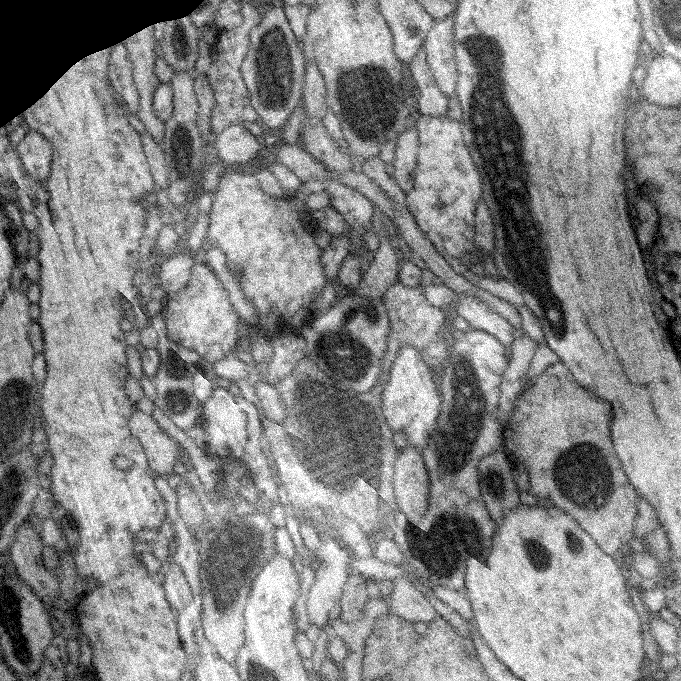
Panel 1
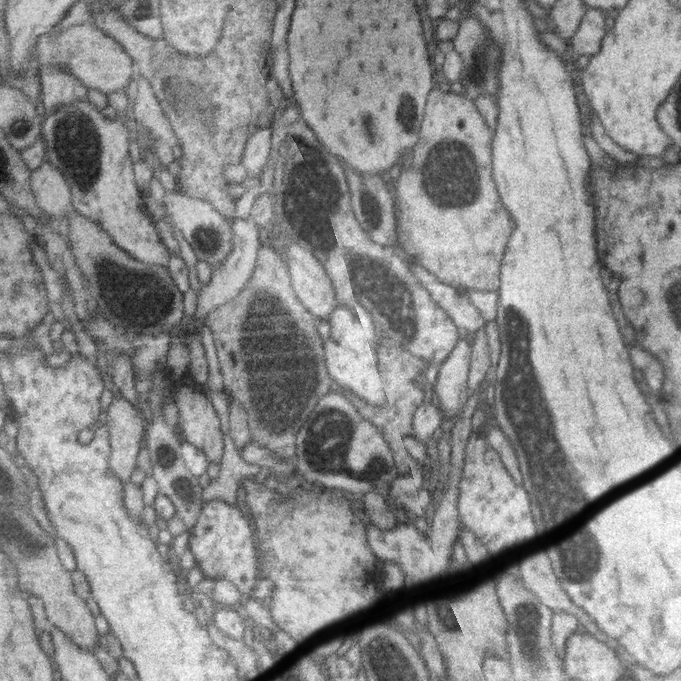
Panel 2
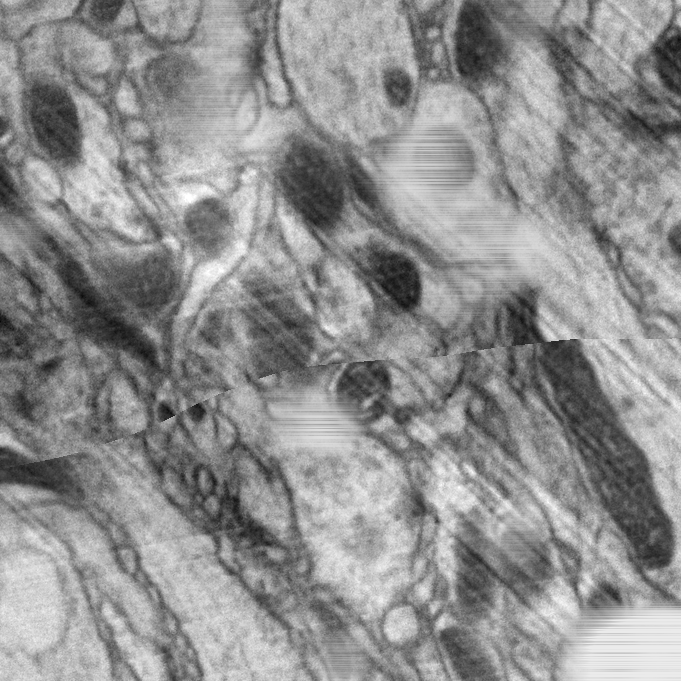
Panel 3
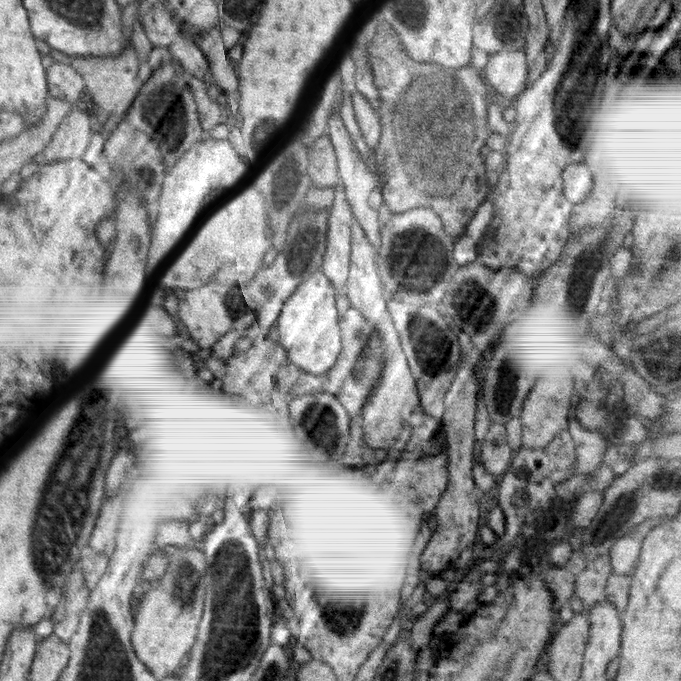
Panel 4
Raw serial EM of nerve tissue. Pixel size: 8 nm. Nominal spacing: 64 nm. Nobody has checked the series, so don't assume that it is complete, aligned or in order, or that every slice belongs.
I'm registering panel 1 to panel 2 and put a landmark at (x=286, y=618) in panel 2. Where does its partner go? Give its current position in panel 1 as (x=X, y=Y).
(x=214, y=226)

